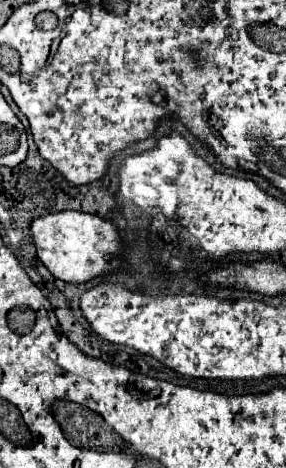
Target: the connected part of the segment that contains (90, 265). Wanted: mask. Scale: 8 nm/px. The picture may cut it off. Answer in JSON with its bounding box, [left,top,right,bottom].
[29,211,121,283]

